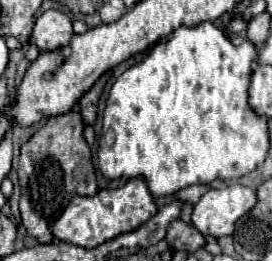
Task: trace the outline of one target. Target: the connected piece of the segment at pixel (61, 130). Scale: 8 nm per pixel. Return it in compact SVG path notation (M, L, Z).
M69 111L65 115L49 117L45 127L41 127L23 147L19 155L19 185L21 185L21 221L29 235L37 237L41 243L51 243L49 225L55 221L67 203L75 195L95 195L97 181L91 163L91 149L83 137L83 119L79 113Z

